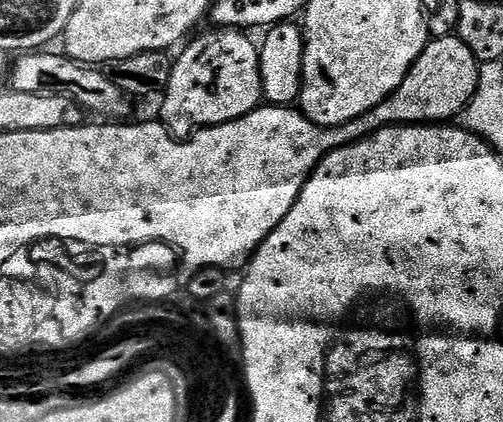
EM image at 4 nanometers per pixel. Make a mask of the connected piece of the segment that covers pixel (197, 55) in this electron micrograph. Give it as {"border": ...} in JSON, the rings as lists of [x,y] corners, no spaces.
{"border":[[[242,30],[209,31],[203,36],[195,35],[181,49],[183,52],[173,61],[171,80],[160,96],[162,100],[161,123],[165,124],[166,129],[175,138],[189,138],[195,132],[204,128],[212,128],[216,124],[231,124],[233,120],[248,115],[263,103],[260,62],[258,61],[259,45],[255,41],[253,44],[246,37],[249,35]]]}

